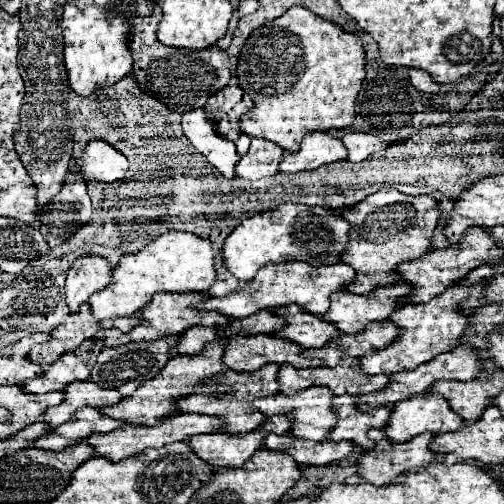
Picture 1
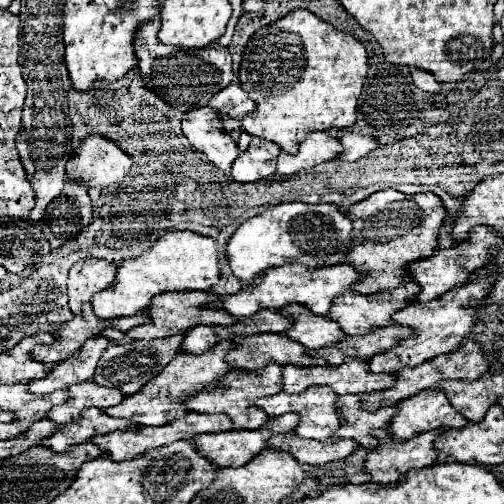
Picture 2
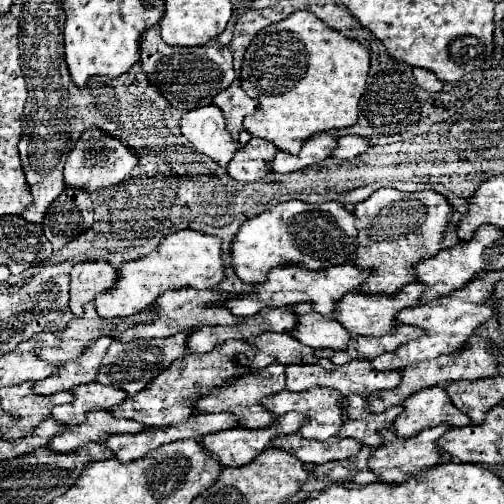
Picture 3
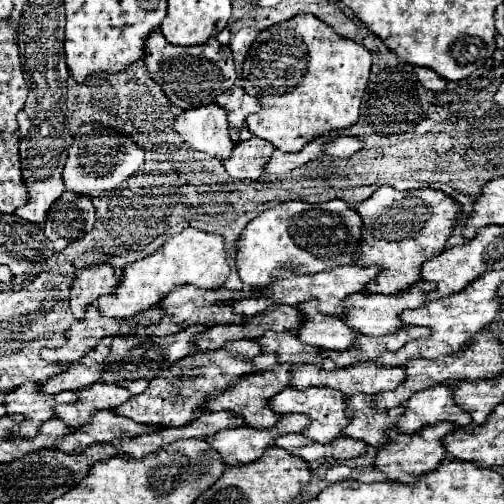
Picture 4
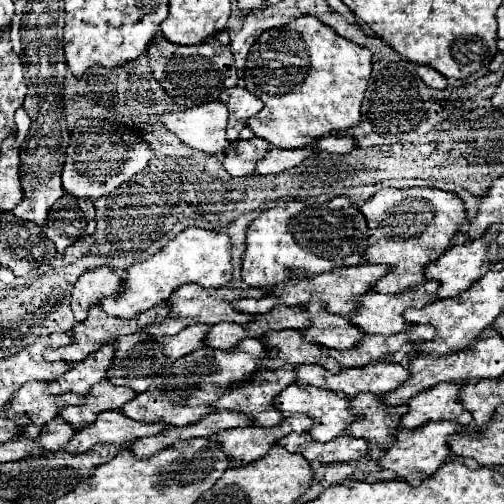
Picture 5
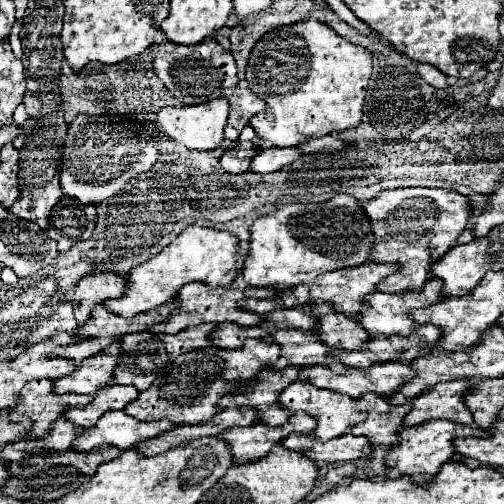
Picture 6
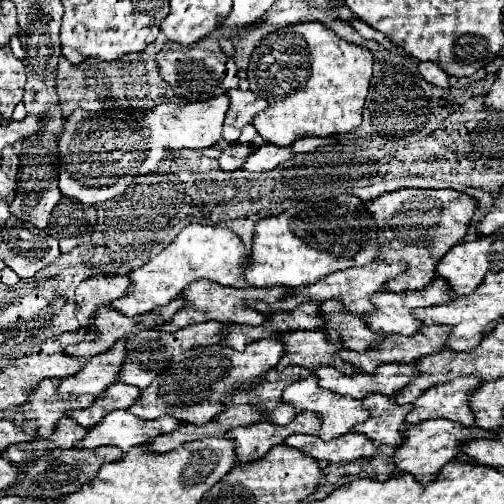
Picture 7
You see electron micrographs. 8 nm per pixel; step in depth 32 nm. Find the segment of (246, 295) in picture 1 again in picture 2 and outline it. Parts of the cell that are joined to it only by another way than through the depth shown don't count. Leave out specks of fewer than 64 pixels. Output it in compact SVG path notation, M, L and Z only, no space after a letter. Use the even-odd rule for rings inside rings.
M284 264L280 268L270 268L262 280L256 280L256 284L250 284L248 290L242 290L232 296L224 296L222 300L216 300L216 304L210 304L214 308L224 308L236 318L252 316L260 308L284 308L288 304L304 304L312 312L326 316L332 308L332 302L336 296L352 290L362 280L362 274L354 270L350 264L336 264L328 268L304 268L302 264Z

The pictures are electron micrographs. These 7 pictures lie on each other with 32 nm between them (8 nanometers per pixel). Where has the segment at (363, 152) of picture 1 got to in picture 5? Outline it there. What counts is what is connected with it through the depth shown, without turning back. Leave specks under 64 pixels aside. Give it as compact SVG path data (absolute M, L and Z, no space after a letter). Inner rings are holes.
M324 136L316 142L316 146L332 154L348 154L356 146L356 142L350 138L340 138L340 136Z

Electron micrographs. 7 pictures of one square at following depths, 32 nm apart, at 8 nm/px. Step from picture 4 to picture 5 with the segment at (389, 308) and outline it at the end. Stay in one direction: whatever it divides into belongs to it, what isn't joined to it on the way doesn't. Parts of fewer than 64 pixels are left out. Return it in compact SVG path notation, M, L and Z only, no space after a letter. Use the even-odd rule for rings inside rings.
M413 289L405 290L398 296L368 292L364 296L364 308L360 312L352 312L350 320L356 320L366 334L398 334L408 332L412 328L410 322L404 320L404 312L409 308L422 308L414 296Z

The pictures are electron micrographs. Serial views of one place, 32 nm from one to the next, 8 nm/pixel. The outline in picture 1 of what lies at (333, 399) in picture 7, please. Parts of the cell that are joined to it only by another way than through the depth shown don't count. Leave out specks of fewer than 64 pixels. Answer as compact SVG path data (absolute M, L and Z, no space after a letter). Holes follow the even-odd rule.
M312 386L306 388L304 392L286 396L286 394L274 394L274 396L266 396L266 398L256 398L254 404L258 410L262 410L266 416L274 416L274 414L292 414L294 416L294 424L292 424L292 434L298 438L306 438L306 440L316 440L322 442L330 436L332 428L336 426L336 414L332 410L332 398L334 392L330 392L324 386Z

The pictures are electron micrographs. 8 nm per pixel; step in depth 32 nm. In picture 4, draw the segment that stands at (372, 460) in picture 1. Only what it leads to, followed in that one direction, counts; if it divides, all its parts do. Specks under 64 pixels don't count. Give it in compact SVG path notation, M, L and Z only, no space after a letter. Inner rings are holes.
M438 422L438 424L432 424L432 426L426 426L426 428L418 430L414 434L404 434L404 432L398 432L398 430L390 430L388 436L390 436L392 442L380 448L374 464L380 472L388 474L390 480L416 484L420 480L420 476L436 470L438 464L442 464L442 460L446 456L446 448L444 448L442 440L444 440L446 434L452 434L456 430L458 430L458 426L452 424L452 422Z

